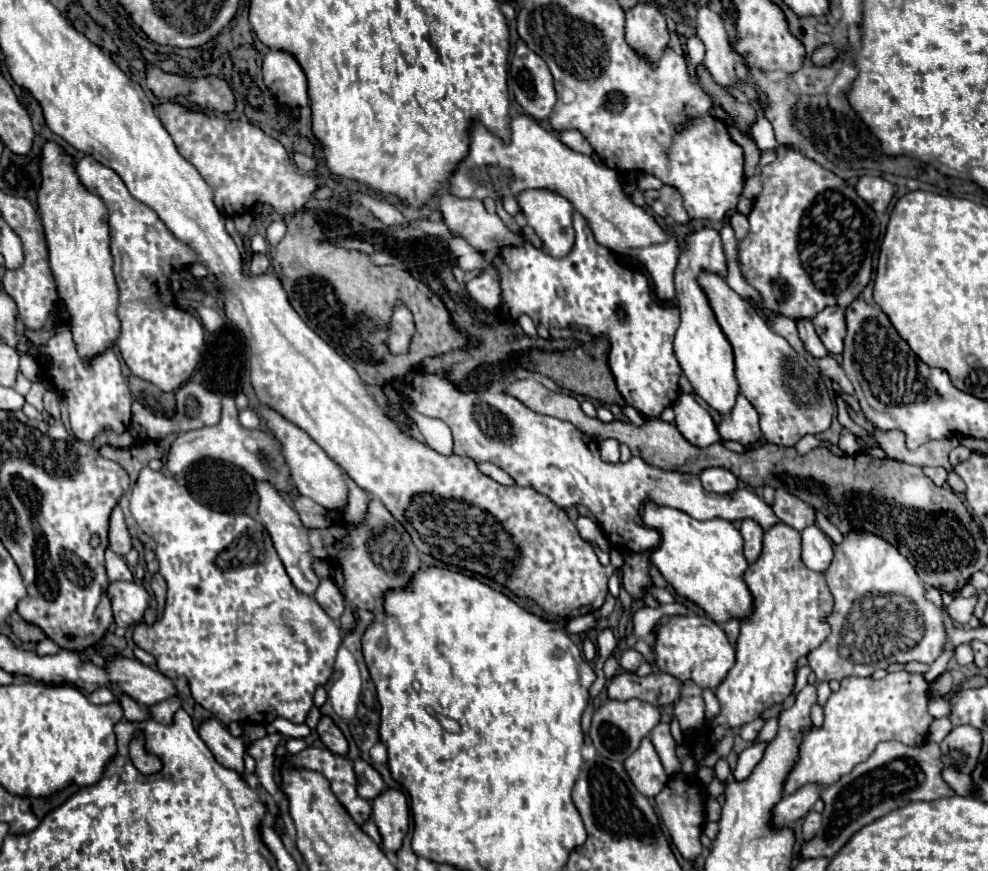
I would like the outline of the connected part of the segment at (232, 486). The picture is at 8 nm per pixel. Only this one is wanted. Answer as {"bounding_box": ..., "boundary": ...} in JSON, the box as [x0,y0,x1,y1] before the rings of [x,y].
{"bounding_box":[186,459,258,515],"boundary":[[[212,459],[196,461],[192,467],[188,467],[186,481],[188,481],[186,485],[192,497],[214,511],[248,513],[248,515],[256,515],[258,511],[258,493],[256,493],[254,477],[250,473],[244,473],[244,469],[232,463],[222,463],[222,461],[212,461]]]}

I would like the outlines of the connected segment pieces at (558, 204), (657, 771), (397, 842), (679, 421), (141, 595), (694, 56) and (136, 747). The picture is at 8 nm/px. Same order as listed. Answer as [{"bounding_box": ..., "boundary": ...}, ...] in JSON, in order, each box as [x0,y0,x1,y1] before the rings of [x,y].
[{"bounding_box":[518,189,574,257],"boundary":[[[526,189],[518,195],[518,205],[528,219],[528,225],[544,241],[544,247],[542,247],[544,253],[548,253],[552,257],[564,257],[570,253],[570,249],[574,245],[574,229],[572,229],[574,207],[568,199],[564,199],[558,193],[546,191],[546,189]]]},{"bounding_box":[624,739,668,797],"boundary":[[[644,739],[640,743],[640,749],[636,749],[636,753],[624,761],[624,767],[636,789],[646,797],[658,795],[668,781],[668,775],[650,739]]]},{"bounding_box":[372,789,408,851],"boundary":[[[386,789],[372,801],[372,817],[378,825],[384,851],[400,851],[408,831],[408,801],[398,789]]]},{"bounding_box":[674,393,718,447],"boundary":[[[682,393],[678,401],[674,403],[674,413],[676,413],[676,427],[678,431],[698,447],[706,447],[712,443],[718,443],[718,431],[708,415],[708,411],[692,397]]]},{"bounding_box":[106,581,150,627],"boundary":[[[112,581],[106,589],[106,595],[112,603],[114,623],[118,627],[134,627],[142,621],[150,597],[140,583]]]},{"bounding_box":[688,37,704,79],"boundary":[[[690,37],[688,39],[688,71],[692,75],[692,79],[696,79],[696,65],[704,61],[704,43],[698,37]]]},{"bounding_box":[130,737,162,775],"boundary":[[[136,737],[132,743],[130,743],[130,759],[134,763],[134,767],[144,773],[144,775],[150,775],[150,773],[158,773],[162,769],[162,761],[150,753],[146,753],[144,749],[144,739],[142,737]]]}]

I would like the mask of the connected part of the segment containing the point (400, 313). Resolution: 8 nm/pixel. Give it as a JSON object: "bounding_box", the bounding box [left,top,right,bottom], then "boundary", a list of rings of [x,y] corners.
{"bounding_box":[386,305,414,353],"boundary":[[[404,305],[396,307],[394,315],[392,315],[392,323],[390,323],[390,337],[386,341],[390,351],[392,353],[406,353],[412,331],[414,331],[412,313]]]}

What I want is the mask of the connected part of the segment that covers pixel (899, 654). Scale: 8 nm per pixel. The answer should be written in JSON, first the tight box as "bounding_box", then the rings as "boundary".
{"bounding_box":[808,533,946,681],"boundary":[[[846,533],[844,535],[844,541],[834,545],[834,559],[830,563],[830,567],[826,569],[826,585],[834,597],[834,607],[832,607],[832,613],[824,619],[828,625],[830,625],[830,635],[826,637],[826,641],[812,649],[808,653],[808,665],[810,669],[816,673],[816,679],[826,679],[826,681],[842,681],[844,677],[848,675],[858,675],[858,677],[870,677],[876,669],[886,669],[888,665],[892,663],[908,663],[908,661],[922,661],[922,663],[934,663],[940,653],[944,651],[944,645],[946,645],[946,629],[944,629],[944,613],[942,609],[938,609],[932,601],[926,599],[926,585],[920,581],[916,569],[912,569],[910,561],[894,547],[894,545],[888,545],[888,541],[884,541],[882,537],[876,537],[874,533]]]}

